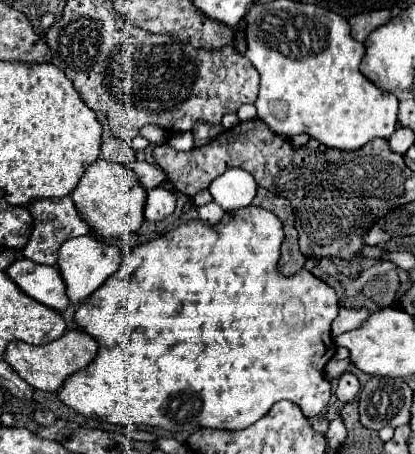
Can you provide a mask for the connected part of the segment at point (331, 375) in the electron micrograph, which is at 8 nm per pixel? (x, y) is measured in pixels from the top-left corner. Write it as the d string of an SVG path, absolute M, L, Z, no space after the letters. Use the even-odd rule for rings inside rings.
M346 358L343 360L335 360L331 359L326 364L324 370L326 374L328 373L328 380L337 379L343 372L346 371L348 366L351 365L350 358Z

